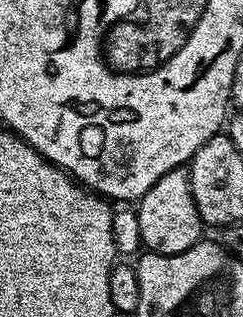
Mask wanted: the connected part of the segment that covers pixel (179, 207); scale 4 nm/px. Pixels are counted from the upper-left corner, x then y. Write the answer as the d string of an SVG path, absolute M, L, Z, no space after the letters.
M187 167L170 170L170 174L162 174L150 190L138 201L140 209L136 212L136 224L140 227L140 240L147 251L157 252L163 256L182 254L182 250L190 250L202 238L202 221L191 193L191 178Z

